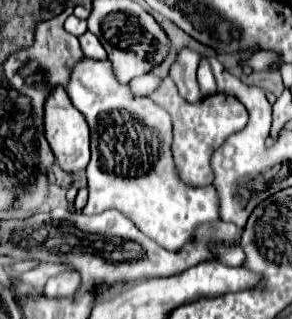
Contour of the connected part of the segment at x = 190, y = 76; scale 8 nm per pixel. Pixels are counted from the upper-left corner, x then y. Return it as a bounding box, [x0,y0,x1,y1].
[170,49,204,103]

